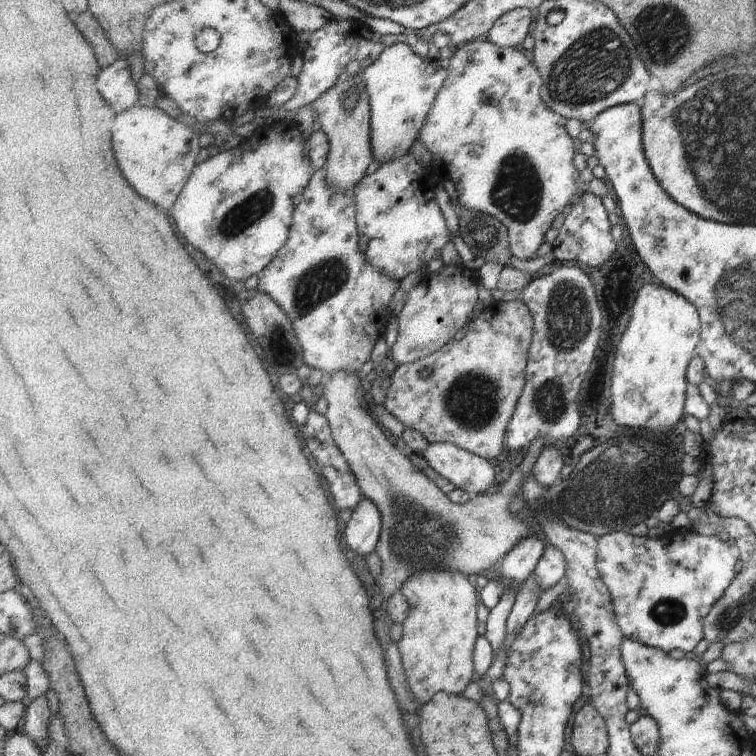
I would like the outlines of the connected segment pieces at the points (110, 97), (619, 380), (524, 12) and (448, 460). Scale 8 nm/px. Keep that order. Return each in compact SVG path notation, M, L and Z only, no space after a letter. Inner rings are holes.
M125 58L117 59L97 78L97 88L105 94L105 100L111 106L117 106L117 114L124 113L139 102L139 90L133 82L129 62Z
M645 284L631 306L631 320L627 323L616 346L612 364L611 418L621 429L645 429L654 433L669 432L679 422L684 412L685 389L684 372L686 364L694 357L698 341L700 320L694 305L681 295L657 284Z
M518 8L501 15L488 32L487 39L500 47L515 47L530 36L533 14L528 8Z
M449 441L434 442L418 452L434 471L472 496L495 482L499 467Z

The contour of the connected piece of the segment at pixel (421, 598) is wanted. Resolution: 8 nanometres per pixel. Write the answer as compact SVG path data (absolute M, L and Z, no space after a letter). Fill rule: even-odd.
M425 569L409 577L400 591L411 604L411 614L403 624L405 636L399 642L411 690L421 702L433 700L437 692L462 695L476 672L474 652L480 637L477 632L478 589L461 571Z

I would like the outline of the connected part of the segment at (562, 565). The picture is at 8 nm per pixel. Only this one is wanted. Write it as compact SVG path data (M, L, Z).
M549 545L536 566L538 583L542 592L553 588L563 576L566 576L568 562L563 551L555 545Z

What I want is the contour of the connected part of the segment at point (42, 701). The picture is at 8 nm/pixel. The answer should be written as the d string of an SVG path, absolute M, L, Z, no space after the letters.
M46 697L27 702L24 730L28 737L45 752L49 744L51 710Z

